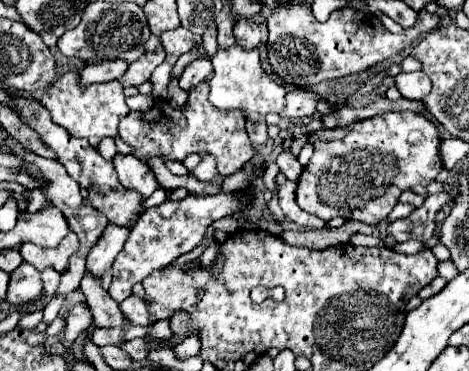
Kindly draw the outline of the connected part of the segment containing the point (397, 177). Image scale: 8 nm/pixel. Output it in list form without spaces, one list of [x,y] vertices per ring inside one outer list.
[[[390,111],[384,115],[358,121],[352,125],[346,137],[314,143],[314,155],[310,163],[304,167],[302,175],[298,177],[296,203],[306,213],[312,213],[324,221],[330,221],[334,217],[344,217],[368,225],[378,225],[398,203],[402,191],[414,189],[416,185],[426,187],[444,169],[438,147],[440,147],[438,129],[432,125],[432,121],[412,111]]]

